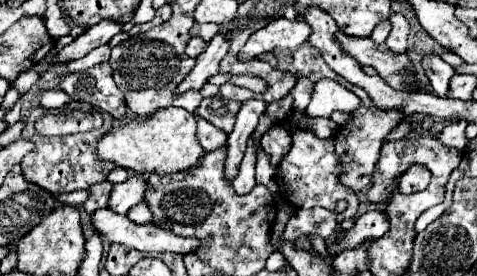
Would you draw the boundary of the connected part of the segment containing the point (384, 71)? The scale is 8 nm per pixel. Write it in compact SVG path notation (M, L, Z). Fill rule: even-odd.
M342 30L336 32L336 40L340 42L342 50L352 56L358 64L368 64L378 70L378 74L394 86L394 90L404 90L404 78L398 74L402 68L410 68L412 62L408 54L396 54L388 50L384 44L374 44L370 38L346 36Z

